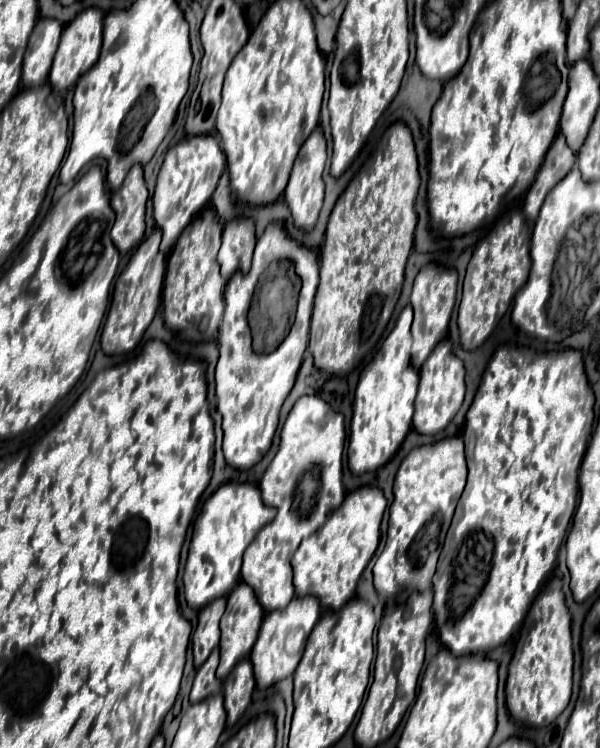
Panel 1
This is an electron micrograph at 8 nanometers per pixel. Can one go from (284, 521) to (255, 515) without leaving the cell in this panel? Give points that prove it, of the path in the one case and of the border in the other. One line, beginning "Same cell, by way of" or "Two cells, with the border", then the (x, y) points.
Two cells, with the border (242, 581), (241, 568), (245, 550), (253, 543), (257, 534), (267, 524), (270, 524), (277, 515), (275, 507), (267, 506), (263, 502), (258, 485)

